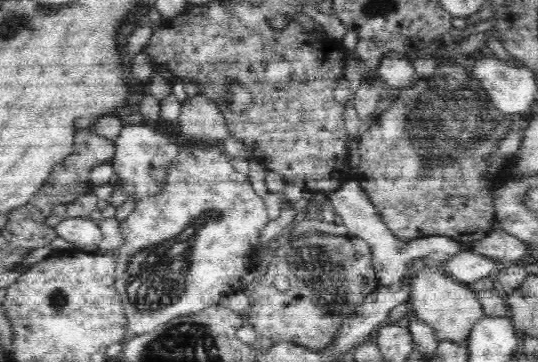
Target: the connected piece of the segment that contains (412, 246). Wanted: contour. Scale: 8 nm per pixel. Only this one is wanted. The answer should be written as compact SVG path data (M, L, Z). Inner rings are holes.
M356 178L345 183L339 191L328 193L327 199L331 202L333 211L341 216L342 224L347 228L348 235L365 240L365 243L370 246L372 263L380 285L404 282L408 277L407 264L415 258L427 256L431 252L443 252L443 254L455 256L467 249L445 236L429 236L411 241L397 239L382 221L381 215L369 200L366 192L362 190L360 182Z

